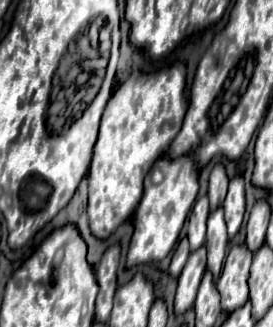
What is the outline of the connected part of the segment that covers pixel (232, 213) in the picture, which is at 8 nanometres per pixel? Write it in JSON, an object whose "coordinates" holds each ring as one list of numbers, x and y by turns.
{"coordinates":[[237,174,229,180,229,192,223,202,223,208,225,208,225,222,227,222,229,238,233,238,237,234,237,230,241,228,241,222,245,216,245,188,243,188,241,174]]}

